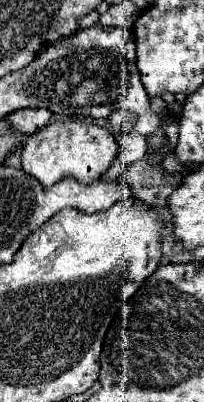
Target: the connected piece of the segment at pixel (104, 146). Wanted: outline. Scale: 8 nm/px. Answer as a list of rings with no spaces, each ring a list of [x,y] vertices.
[[[54,122],[28,138],[22,150],[22,168],[38,178],[44,188],[64,176],[74,176],[78,182],[92,182],[108,170],[118,150],[116,138],[106,128],[82,122]]]

